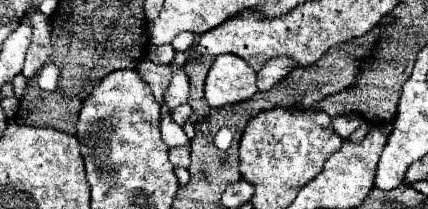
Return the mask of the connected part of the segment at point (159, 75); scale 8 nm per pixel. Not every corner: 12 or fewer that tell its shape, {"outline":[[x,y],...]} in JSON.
{"outline":[[142,59],[138,73],[162,103],[172,77],[170,65]]}

